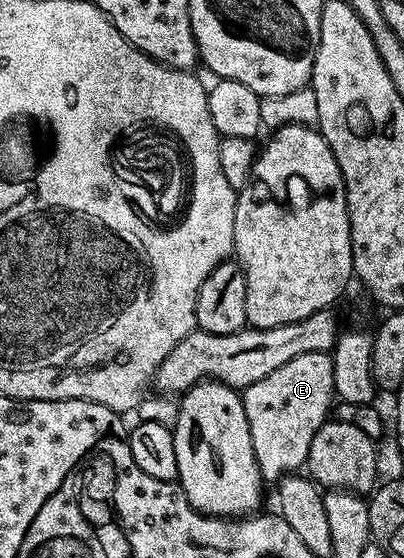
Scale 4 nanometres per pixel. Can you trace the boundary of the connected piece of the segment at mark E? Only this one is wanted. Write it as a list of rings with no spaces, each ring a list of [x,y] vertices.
[[[331,354],[297,355],[297,359],[289,359],[289,363],[277,367],[277,371],[253,383],[253,387],[242,390],[241,396],[264,482],[277,483],[285,476],[298,474],[307,464],[313,435],[317,435],[333,409],[335,388]]]

